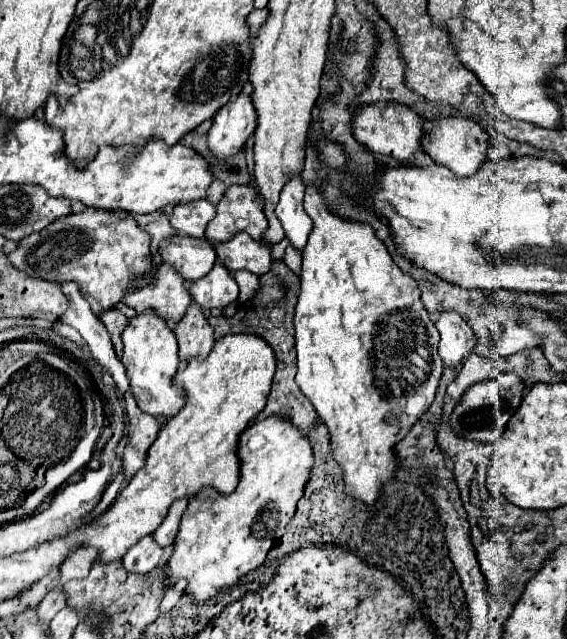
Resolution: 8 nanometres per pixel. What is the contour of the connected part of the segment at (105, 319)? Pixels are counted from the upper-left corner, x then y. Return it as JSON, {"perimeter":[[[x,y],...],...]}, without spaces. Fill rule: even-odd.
{"perimeter":[[[109,308],[105,312],[101,312],[101,322],[105,324],[111,340],[113,340],[113,346],[115,346],[115,352],[117,356],[121,356],[123,352],[123,344],[121,344],[121,332],[127,328],[129,320],[117,310],[117,308]]]}

